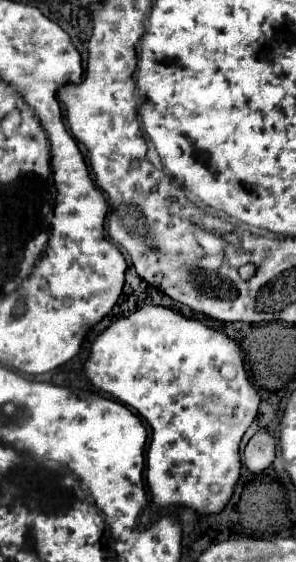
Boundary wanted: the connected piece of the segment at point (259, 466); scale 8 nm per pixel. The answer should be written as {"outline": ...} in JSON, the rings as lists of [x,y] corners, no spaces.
{"outline":[[[257,432],[243,452],[245,468],[253,474],[263,472],[275,460],[275,436],[271,432]]]}

